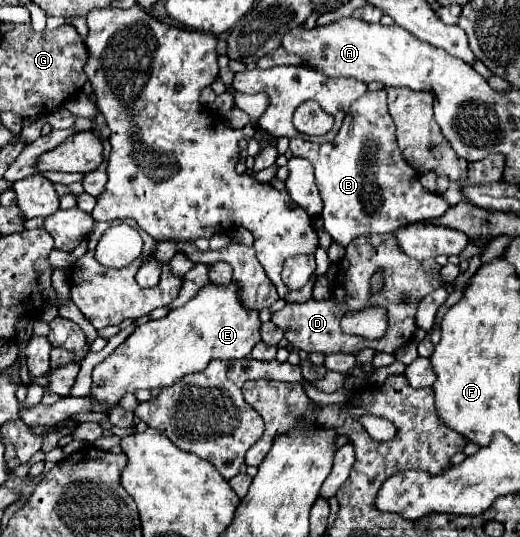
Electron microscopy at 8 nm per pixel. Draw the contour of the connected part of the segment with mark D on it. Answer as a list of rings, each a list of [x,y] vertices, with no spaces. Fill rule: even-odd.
[[[366,235],[354,239],[346,247],[346,255],[338,265],[334,281],[334,291],[332,297],[326,301],[308,301],[308,303],[294,303],[286,305],[282,311],[272,315],[272,323],[278,325],[284,331],[284,337],[292,343],[292,347],[306,351],[306,353],[358,353],[360,349],[374,349],[374,351],[384,351],[384,353],[394,353],[398,347],[406,345],[412,339],[414,331],[414,309],[416,303],[432,293],[434,289],[442,287],[444,281],[440,277],[440,265],[434,259],[418,261],[406,257],[396,241],[394,235]],[[376,269],[384,271],[384,289],[380,293],[370,291],[370,277],[376,273]],[[404,295],[408,301],[404,301]],[[364,307],[384,307],[388,311],[388,331],[382,339],[378,341],[368,341],[362,337],[354,335],[344,335],[340,329],[340,319],[348,311],[358,311]]]

